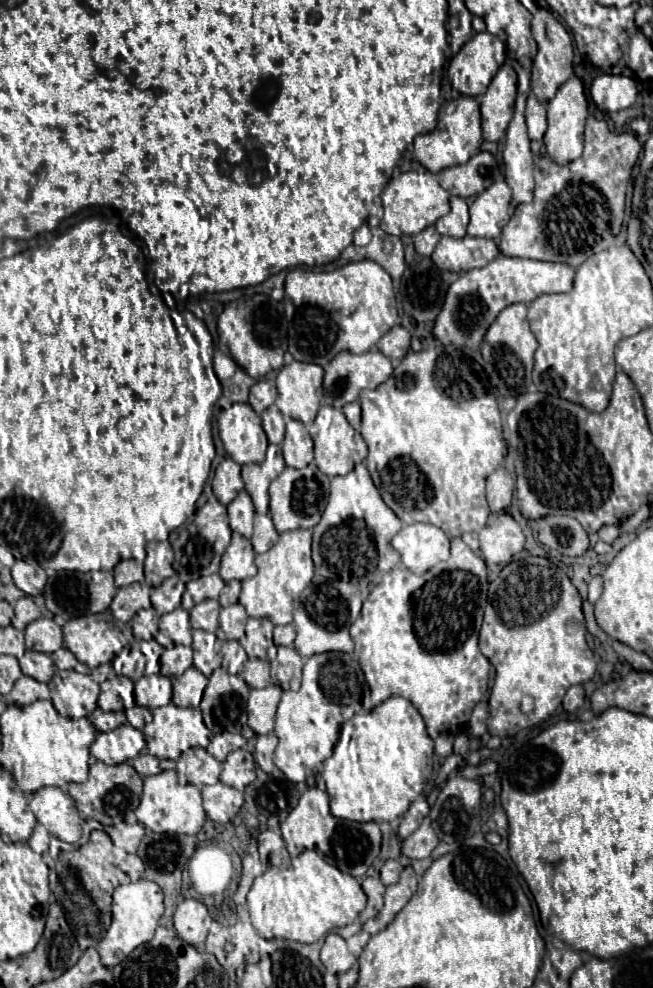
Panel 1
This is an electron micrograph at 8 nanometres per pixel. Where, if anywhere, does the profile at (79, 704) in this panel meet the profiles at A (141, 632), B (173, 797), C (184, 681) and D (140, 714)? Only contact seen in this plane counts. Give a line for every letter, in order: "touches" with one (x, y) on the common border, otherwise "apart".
A: apart
B: apart
C: apart
D: apart

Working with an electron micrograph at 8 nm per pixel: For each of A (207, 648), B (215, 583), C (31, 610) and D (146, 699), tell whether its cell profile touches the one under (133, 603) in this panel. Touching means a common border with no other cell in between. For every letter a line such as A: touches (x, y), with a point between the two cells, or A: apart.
A: apart
B: apart
C: apart
D: apart

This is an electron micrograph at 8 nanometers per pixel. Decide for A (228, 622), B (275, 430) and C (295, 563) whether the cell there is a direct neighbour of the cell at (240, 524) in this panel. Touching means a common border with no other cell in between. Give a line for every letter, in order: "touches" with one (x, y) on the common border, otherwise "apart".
A: apart
B: apart
C: apart

